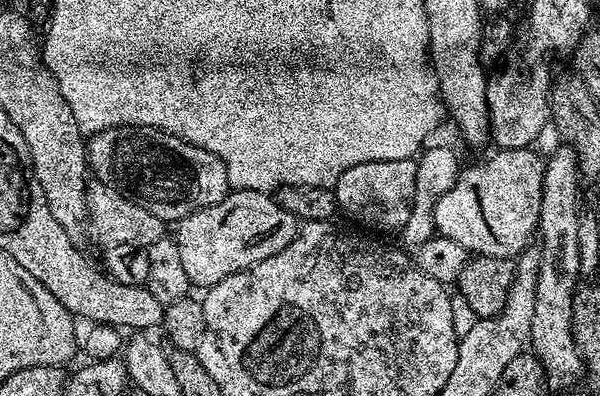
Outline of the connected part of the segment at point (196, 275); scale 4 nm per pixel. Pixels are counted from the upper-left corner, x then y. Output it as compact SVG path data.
M235 189L223 201L212 207L204 207L182 221L177 222L176 240L180 247L180 259L184 263L184 271L188 274L191 286L209 287L220 283L220 279L228 279L228 275L236 275L240 270L261 263L264 259L272 259L300 232L300 222L284 207L280 207L271 194L247 189Z

